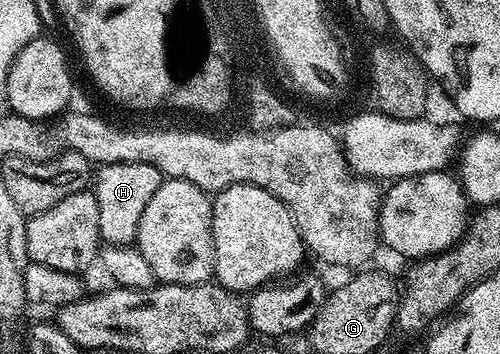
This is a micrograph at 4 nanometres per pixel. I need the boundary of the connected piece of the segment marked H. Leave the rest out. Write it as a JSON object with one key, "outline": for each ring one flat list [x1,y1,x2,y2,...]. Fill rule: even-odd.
{"outline":[[112,163,101,166,92,177,92,192,100,211,99,238,108,245,134,245,138,240,140,215,144,215,148,199,156,195,163,180,162,173,156,171,156,167,148,167,148,163]]}

